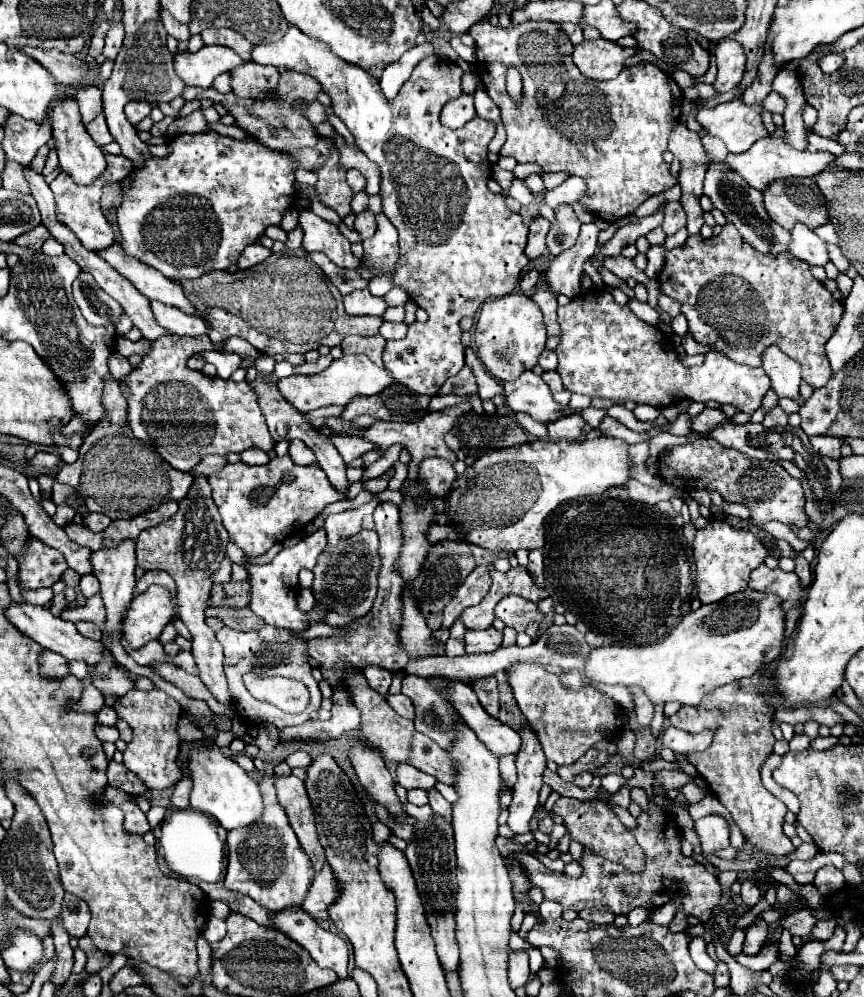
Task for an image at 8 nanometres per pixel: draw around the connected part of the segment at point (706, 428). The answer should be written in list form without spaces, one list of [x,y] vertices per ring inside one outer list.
[[[705,408],[701,414],[691,416],[689,428],[691,428],[691,432],[701,432],[701,434],[705,434],[705,432],[711,432],[711,430],[713,430],[717,424],[721,424],[723,420],[727,420],[727,418],[723,416],[721,410]]]

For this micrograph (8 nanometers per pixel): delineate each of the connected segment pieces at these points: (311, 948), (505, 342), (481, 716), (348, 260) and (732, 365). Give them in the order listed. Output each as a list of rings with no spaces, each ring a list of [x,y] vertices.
[[[291,908],[277,912],[273,914],[273,924],[291,940],[301,944],[321,968],[335,970],[339,978],[349,976],[349,950],[345,940],[339,934],[317,926],[317,922],[309,914],[305,914],[305,910]]]
[[[515,292],[483,304],[475,326],[475,350],[481,364],[499,382],[511,382],[521,372],[531,370],[545,350],[545,342],[547,334],[543,314],[537,310],[537,304],[529,296]]]
[[[463,682],[449,684],[449,700],[455,706],[457,714],[463,718],[463,722],[479,736],[479,740],[499,758],[505,754],[517,754],[521,748],[521,736],[517,730],[513,730],[507,724],[501,724],[497,718],[489,716],[483,706],[479,704],[477,694],[471,690],[471,686]]]
[[[311,210],[301,212],[299,224],[303,228],[303,248],[307,252],[323,252],[339,268],[357,268],[359,258],[351,252],[351,242],[341,236],[335,224],[325,222]]]
[[[589,290],[579,296],[575,296],[567,306],[559,306],[557,310],[559,326],[561,326],[561,344],[557,348],[559,366],[557,372],[563,380],[563,386],[577,394],[587,394],[591,398],[613,398],[613,400],[635,400],[639,404],[649,404],[655,408],[671,406],[679,400],[693,400],[693,402],[707,402],[715,400],[717,404],[731,404],[739,412],[753,414],[769,390],[771,382],[769,376],[761,368],[751,368],[745,364],[737,364],[725,354],[707,352],[705,362],[701,366],[683,368],[679,362],[673,344],[669,338],[651,324],[645,324],[639,320],[629,306],[619,306],[613,302],[613,294],[607,290]]]

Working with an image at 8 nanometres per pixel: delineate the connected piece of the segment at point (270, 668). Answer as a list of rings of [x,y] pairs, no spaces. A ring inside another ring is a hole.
[[[223,626],[217,632],[217,640],[225,648],[225,674],[227,674],[227,680],[229,680],[229,690],[233,694],[237,712],[241,716],[245,716],[247,722],[251,722],[251,724],[269,722],[269,724],[275,724],[281,730],[281,728],[287,728],[287,726],[299,726],[299,724],[307,722],[311,718],[311,714],[321,708],[321,692],[319,692],[319,686],[317,686],[317,680],[311,676],[311,666],[307,662],[309,660],[307,658],[307,642],[297,638],[297,632],[283,630],[283,628],[277,628],[277,626],[263,626],[257,632],[237,632],[237,630],[231,630],[231,628]],[[245,672],[255,672],[259,676],[287,676],[287,678],[303,682],[307,686],[309,694],[311,694],[311,702],[309,702],[307,710],[303,714],[285,714],[283,710],[277,710],[271,704],[263,704],[263,702],[255,700],[243,684],[243,674]]]

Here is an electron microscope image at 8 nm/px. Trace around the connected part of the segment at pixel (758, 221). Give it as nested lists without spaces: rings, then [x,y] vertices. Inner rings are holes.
[[[713,164],[707,170],[703,190],[711,198],[713,206],[717,210],[721,210],[727,216],[727,220],[737,226],[737,230],[743,234],[745,240],[749,240],[753,244],[755,250],[759,250],[763,254],[785,252],[787,242],[789,242],[789,232],[783,230],[781,226],[777,226],[775,222],[771,222],[771,218],[763,206],[763,194],[759,190],[753,190],[749,184],[745,184],[745,180],[741,180],[739,174],[727,170],[725,164]]]

